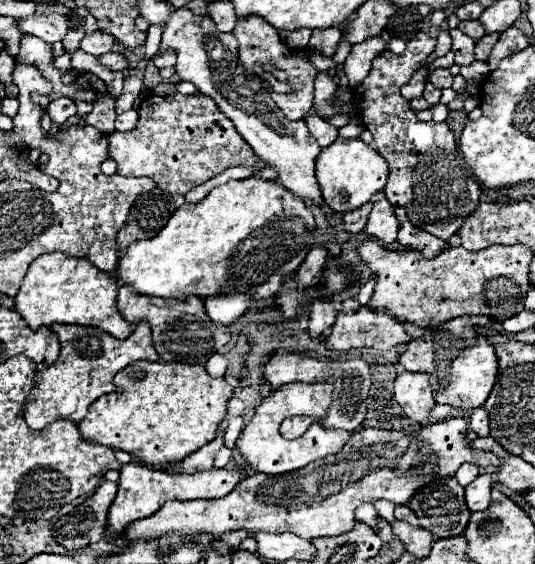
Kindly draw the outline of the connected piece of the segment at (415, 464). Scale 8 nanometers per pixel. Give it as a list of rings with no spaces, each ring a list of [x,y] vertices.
[[[459,416],[445,418],[441,422],[435,422],[431,426],[425,426],[417,432],[393,432],[393,430],[381,430],[381,428],[369,428],[361,426],[357,428],[349,442],[347,442],[347,456],[337,456],[335,458],[325,458],[321,462],[309,464],[307,468],[283,474],[283,476],[267,476],[267,474],[253,474],[247,476],[237,484],[237,488],[217,500],[189,500],[189,502],[179,502],[179,500],[167,500],[163,508],[159,508],[153,516],[147,516],[143,520],[135,520],[125,528],[123,538],[127,540],[153,540],[159,536],[193,536],[193,534],[213,534],[213,536],[223,536],[225,532],[233,530],[247,530],[249,534],[255,532],[293,532],[299,538],[313,540],[321,536],[339,536],[345,534],[353,528],[355,524],[355,508],[361,502],[375,502],[379,498],[391,500],[395,504],[407,504],[413,496],[415,490],[425,486],[429,478],[433,476],[453,476],[457,468],[463,462],[471,462],[477,466],[495,466],[503,464],[501,456],[495,456],[493,452],[483,452],[483,450],[471,450],[469,442],[465,438],[467,432],[467,422]]]

